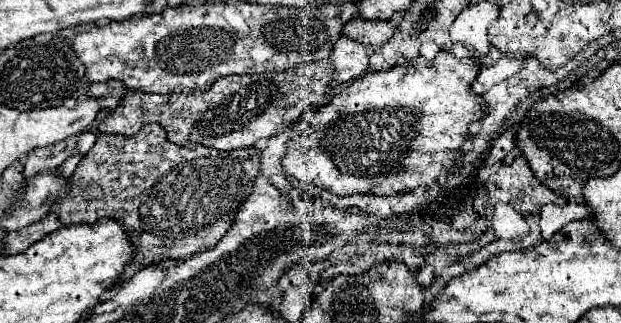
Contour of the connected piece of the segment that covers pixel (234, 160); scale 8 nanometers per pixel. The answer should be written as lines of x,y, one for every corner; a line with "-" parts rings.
158,123
144,125
136,137
108,135
100,133
94,147
78,163
72,179
70,191
56,199
50,213
58,215
62,225
82,225
94,223
100,217
118,221
130,243
134,245
134,257
126,263
124,275
116,285
132,279
142,267
162,263
166,259
184,259
206,249
212,249
232,225
238,209
252,193
254,181
260,171
260,151
256,147
236,149
236,151
216,151
202,145
170,143
167,133

